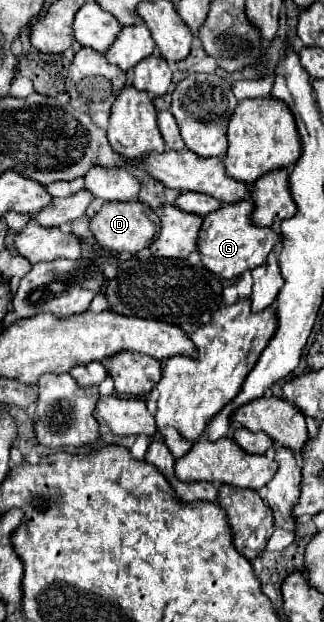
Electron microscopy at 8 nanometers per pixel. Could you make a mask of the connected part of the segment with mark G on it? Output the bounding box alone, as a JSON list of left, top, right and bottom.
[198,200,282,280]

